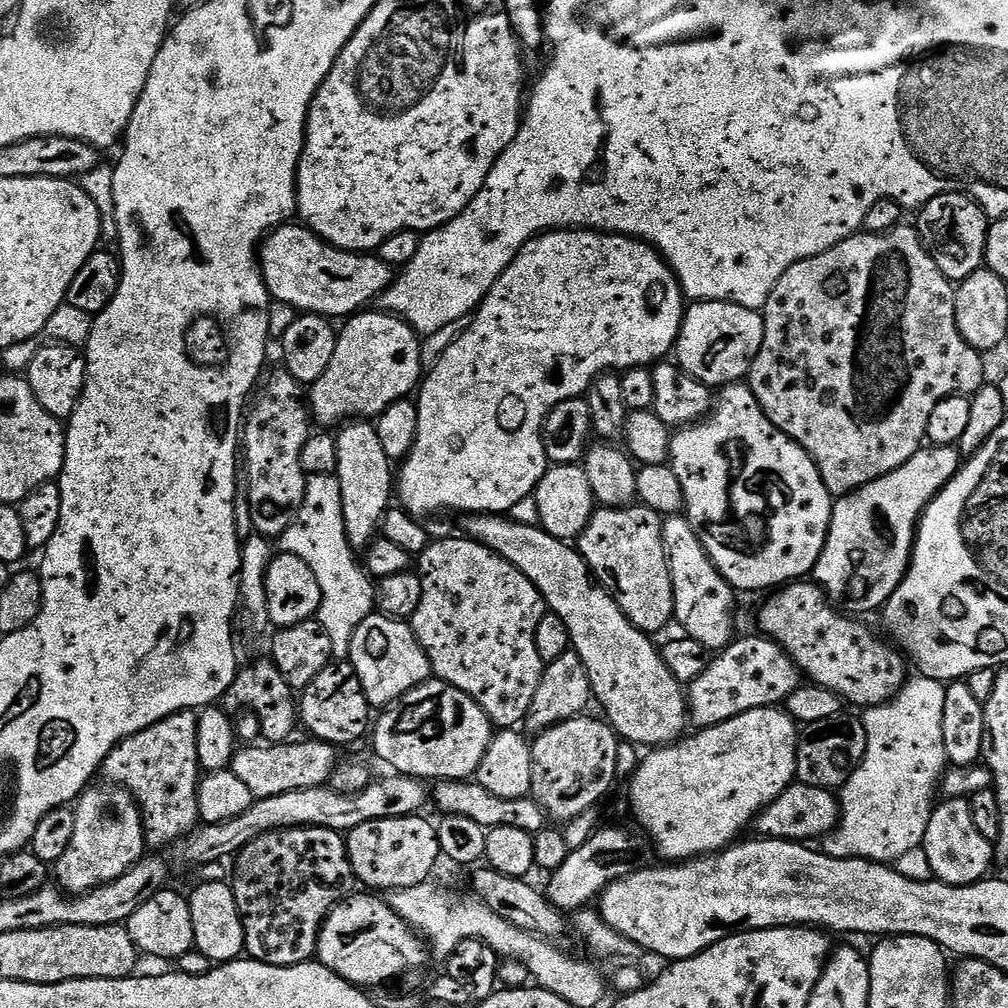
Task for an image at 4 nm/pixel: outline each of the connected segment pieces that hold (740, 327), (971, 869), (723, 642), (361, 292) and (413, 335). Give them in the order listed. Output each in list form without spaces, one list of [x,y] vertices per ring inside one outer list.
[[[698,300],[684,309],[674,360],[683,372],[719,390],[726,384],[741,383],[747,377],[762,346],[763,333],[764,317],[757,309],[738,306],[729,300]]]
[[[944,798],[933,807],[922,847],[931,875],[941,884],[965,888],[967,884],[976,884],[991,873],[988,871],[992,868],[992,860],[994,861],[994,844],[993,841],[982,838],[981,832],[975,828],[967,799]]]
[[[687,515],[667,517],[664,520],[662,538],[668,555],[668,569],[676,603],[675,623],[684,627],[683,631],[691,640],[702,642],[702,646],[710,650],[719,650],[731,644],[734,639],[732,611],[736,608],[737,593],[732,585],[726,582],[726,578],[722,578],[722,574],[706,554],[706,546],[702,546]]]
[[[285,222],[279,228],[272,229],[264,237],[259,249],[258,259],[264,284],[269,297],[288,308],[297,308],[300,314],[315,314],[325,318],[348,318],[361,310],[367,309],[371,302],[379,301],[384,291],[392,284],[394,269],[391,264],[382,262],[379,255],[363,252],[347,252],[327,244],[322,237],[314,235],[300,222]]]
[[[364,310],[343,321],[344,329],[339,329],[334,358],[330,358],[330,366],[326,366],[326,374],[318,378],[318,382],[310,385],[306,400],[310,405],[310,416],[317,425],[340,426],[349,418],[375,418],[381,416],[394,402],[411,397],[417,391],[422,380],[420,365],[421,337],[399,316],[383,310]]]

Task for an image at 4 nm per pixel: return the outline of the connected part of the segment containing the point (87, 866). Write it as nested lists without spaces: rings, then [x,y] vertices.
[[[98,784],[81,792],[75,801],[74,838],[54,865],[55,883],[68,894],[89,892],[122,878],[146,855],[144,818],[135,798],[115,784]]]

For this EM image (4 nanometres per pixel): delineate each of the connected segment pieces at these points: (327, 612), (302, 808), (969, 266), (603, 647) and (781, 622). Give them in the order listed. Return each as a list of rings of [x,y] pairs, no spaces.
[[[335,475],[309,476],[302,498],[302,506],[296,519],[278,538],[280,552],[289,552],[314,570],[318,578],[318,590],[322,590],[322,602],[318,619],[322,630],[330,634],[332,655],[337,661],[349,659],[352,651],[352,635],[366,618],[377,611],[376,584],[364,571],[361,561],[354,557],[354,549],[346,538],[346,522],[342,518],[342,490]]]
[[[399,774],[387,775],[382,777],[381,780],[380,777],[373,779],[371,784],[368,784],[362,791],[353,796],[340,794],[338,790],[334,790],[331,786],[325,786],[323,788],[307,788],[306,790],[290,790],[286,794],[278,794],[274,798],[253,799],[251,806],[243,814],[238,814],[238,818],[230,818],[226,822],[218,822],[217,824],[201,823],[193,828],[187,836],[177,841],[171,847],[170,852],[173,852],[180,864],[203,866],[208,863],[221,862],[225,859],[224,856],[235,857],[250,842],[254,842],[268,832],[281,832],[283,828],[325,828],[326,830],[347,834],[354,831],[358,826],[362,826],[362,822],[378,822],[386,818],[410,816],[419,813],[421,811],[420,807],[427,800],[429,803],[430,788],[425,781]]]
[[[947,192],[935,196],[929,204],[919,209],[917,216],[920,217],[914,221],[914,227],[920,234],[920,242],[948,280],[962,281],[981,268],[984,264],[990,218],[975,200],[961,192]]]
[[[468,514],[463,520],[463,535],[467,539],[486,546],[522,574],[526,574],[526,578],[530,578],[530,582],[534,582],[534,586],[542,594],[547,611],[566,622],[566,630],[572,639],[571,647],[586,670],[595,703],[598,702],[604,707],[603,715],[607,723],[616,729],[617,737],[621,741],[663,746],[685,735],[684,727],[689,727],[690,724],[685,685],[676,680],[674,674],[670,674],[661,649],[652,645],[653,637],[647,632],[639,632],[628,621],[626,614],[622,614],[618,602],[614,602],[610,593],[596,583],[587,562],[571,543],[554,538],[537,525],[519,524],[517,520],[504,514]]]
[[[792,582],[787,586],[781,587],[779,590],[773,591],[771,593],[772,596],[768,601],[765,602],[764,605],[760,608],[760,628],[759,631],[763,633],[763,635],[767,636],[768,639],[772,640],[778,646],[782,646],[782,650],[786,650],[786,654],[792,661],[796,664],[797,668],[800,669],[801,673],[811,683],[818,685],[819,688],[825,688],[826,690],[830,690],[835,694],[835,696],[840,697],[841,701],[847,702],[848,700],[852,704],[857,704],[860,707],[860,710],[867,710],[869,708],[876,708],[879,704],[886,704],[889,700],[892,699],[893,696],[896,695],[897,692],[900,691],[901,688],[904,687],[906,683],[906,675],[904,676],[904,664],[906,668],[906,660],[903,655],[891,643],[883,644],[882,641],[879,640],[878,637],[875,636],[874,633],[871,632],[870,629],[867,628],[866,625],[863,624],[863,619],[853,618],[851,615],[845,614],[839,610],[837,610],[832,601],[825,596],[823,590],[821,590],[819,584],[815,582],[809,582],[809,584],[804,584],[808,582]]]

